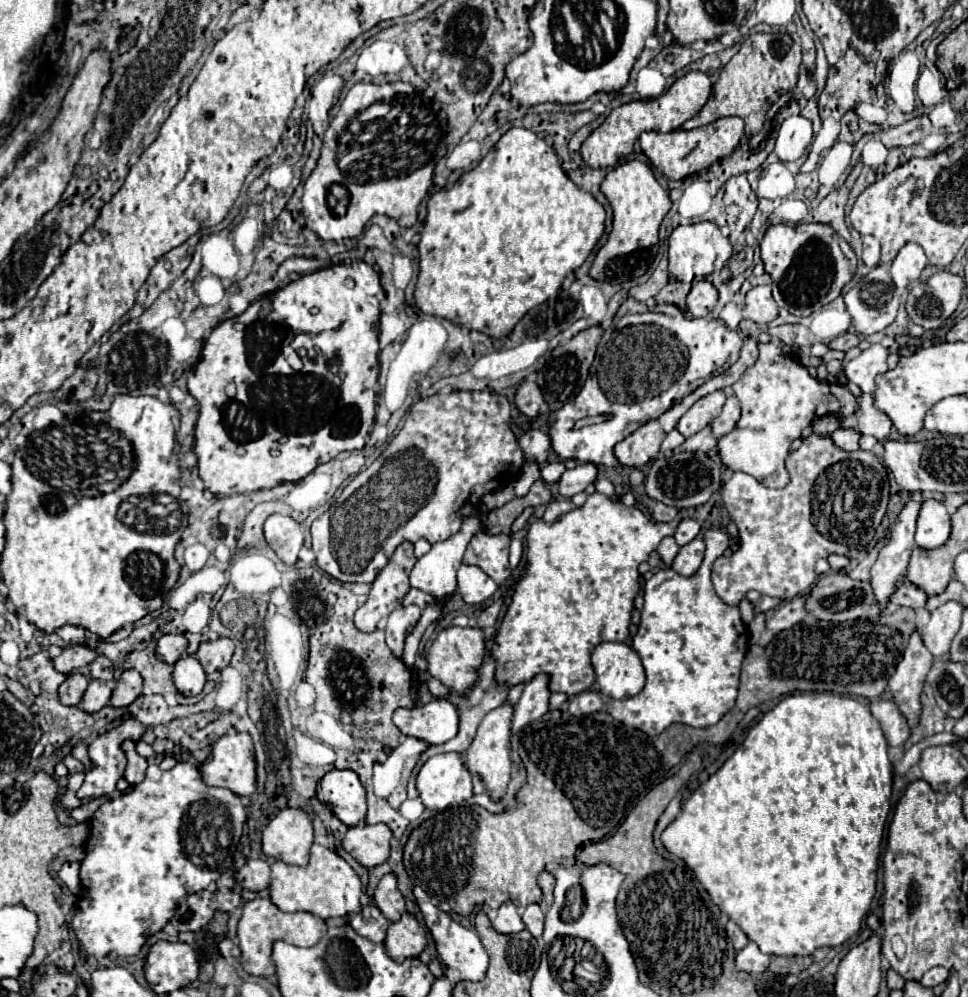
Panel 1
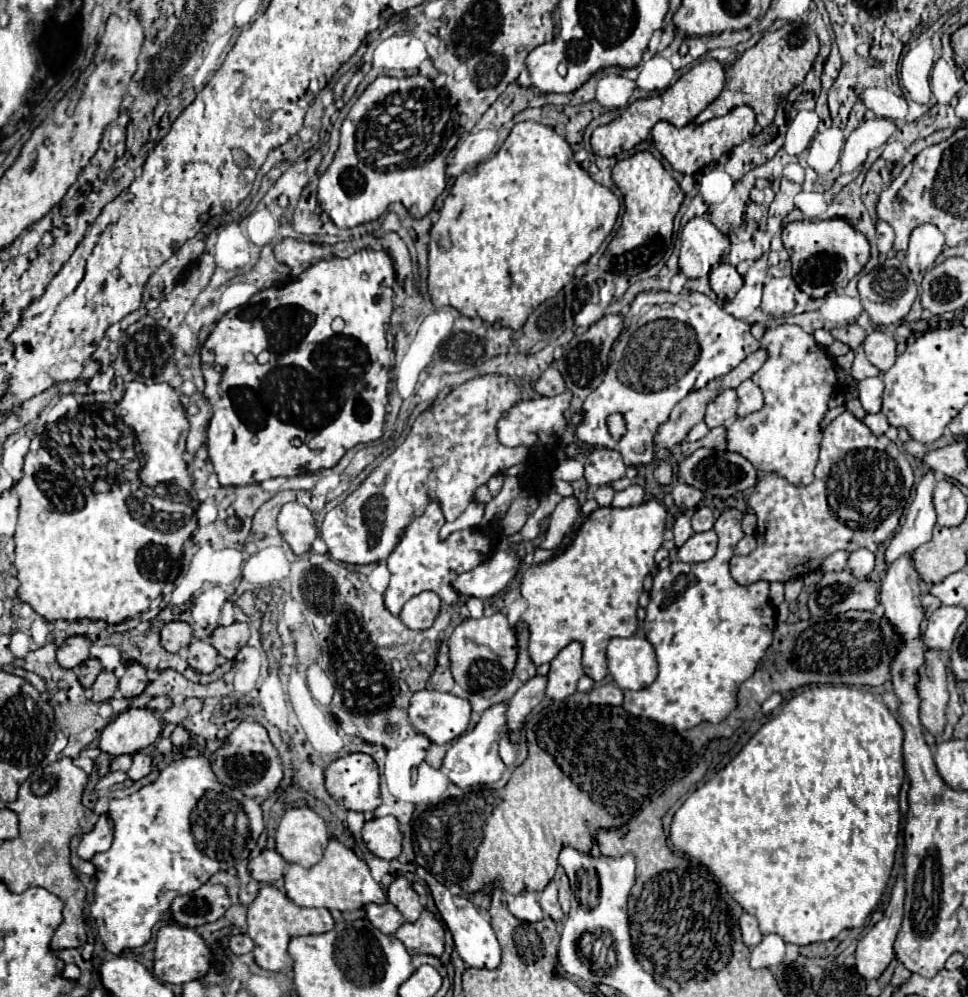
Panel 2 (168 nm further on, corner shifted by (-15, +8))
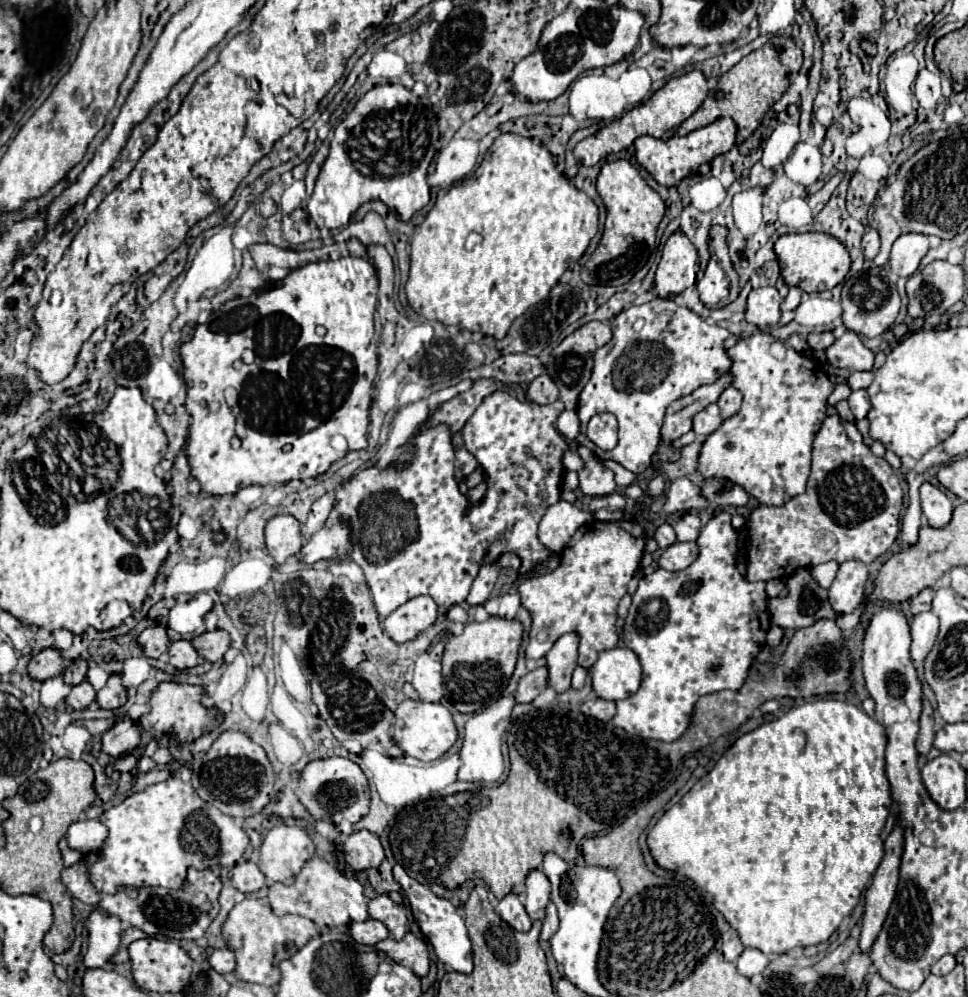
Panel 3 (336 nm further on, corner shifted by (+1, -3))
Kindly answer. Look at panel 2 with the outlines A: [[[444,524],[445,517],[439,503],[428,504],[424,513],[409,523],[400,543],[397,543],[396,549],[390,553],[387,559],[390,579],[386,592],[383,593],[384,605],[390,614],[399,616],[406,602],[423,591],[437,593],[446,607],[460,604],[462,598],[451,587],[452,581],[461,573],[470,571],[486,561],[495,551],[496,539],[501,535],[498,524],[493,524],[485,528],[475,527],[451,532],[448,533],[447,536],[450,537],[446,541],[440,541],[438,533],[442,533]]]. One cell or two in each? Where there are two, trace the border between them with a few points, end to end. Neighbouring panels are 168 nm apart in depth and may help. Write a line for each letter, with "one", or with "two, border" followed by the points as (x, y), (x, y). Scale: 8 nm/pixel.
A: one

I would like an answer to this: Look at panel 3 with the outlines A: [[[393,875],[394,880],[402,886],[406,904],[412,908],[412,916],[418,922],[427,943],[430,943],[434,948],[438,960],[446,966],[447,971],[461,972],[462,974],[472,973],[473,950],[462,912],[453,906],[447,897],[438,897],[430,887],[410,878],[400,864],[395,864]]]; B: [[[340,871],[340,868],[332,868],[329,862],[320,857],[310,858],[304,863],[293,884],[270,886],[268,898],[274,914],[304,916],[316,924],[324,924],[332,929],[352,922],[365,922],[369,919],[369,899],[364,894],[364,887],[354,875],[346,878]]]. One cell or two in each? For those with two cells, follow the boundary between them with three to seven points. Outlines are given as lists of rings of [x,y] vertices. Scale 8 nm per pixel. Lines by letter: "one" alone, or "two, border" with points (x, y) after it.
A: one
B: one

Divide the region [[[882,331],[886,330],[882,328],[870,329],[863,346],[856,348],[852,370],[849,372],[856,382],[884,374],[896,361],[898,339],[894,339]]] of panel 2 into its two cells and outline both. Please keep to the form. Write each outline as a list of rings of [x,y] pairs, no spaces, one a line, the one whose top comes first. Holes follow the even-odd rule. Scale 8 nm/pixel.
[[[872,328],[868,331],[866,339],[864,339],[863,349],[866,358],[881,374],[888,371],[897,358],[897,342],[898,339],[882,333],[886,331],[882,328]]]
[[[863,346],[857,347],[855,354],[852,370],[850,370],[849,373],[856,382],[862,381],[868,377],[875,377],[875,375],[881,375],[880,370],[876,369],[866,358]]]

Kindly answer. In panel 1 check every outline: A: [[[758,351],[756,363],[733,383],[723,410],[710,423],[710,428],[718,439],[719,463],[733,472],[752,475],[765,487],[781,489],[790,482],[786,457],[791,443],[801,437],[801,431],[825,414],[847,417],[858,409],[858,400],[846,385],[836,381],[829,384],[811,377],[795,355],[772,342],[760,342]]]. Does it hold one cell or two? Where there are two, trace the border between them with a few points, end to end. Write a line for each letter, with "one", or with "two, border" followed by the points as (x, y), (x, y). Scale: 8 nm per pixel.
A: two, border (730, 392), (738, 400), (740, 416), (734, 427), (718, 439)

